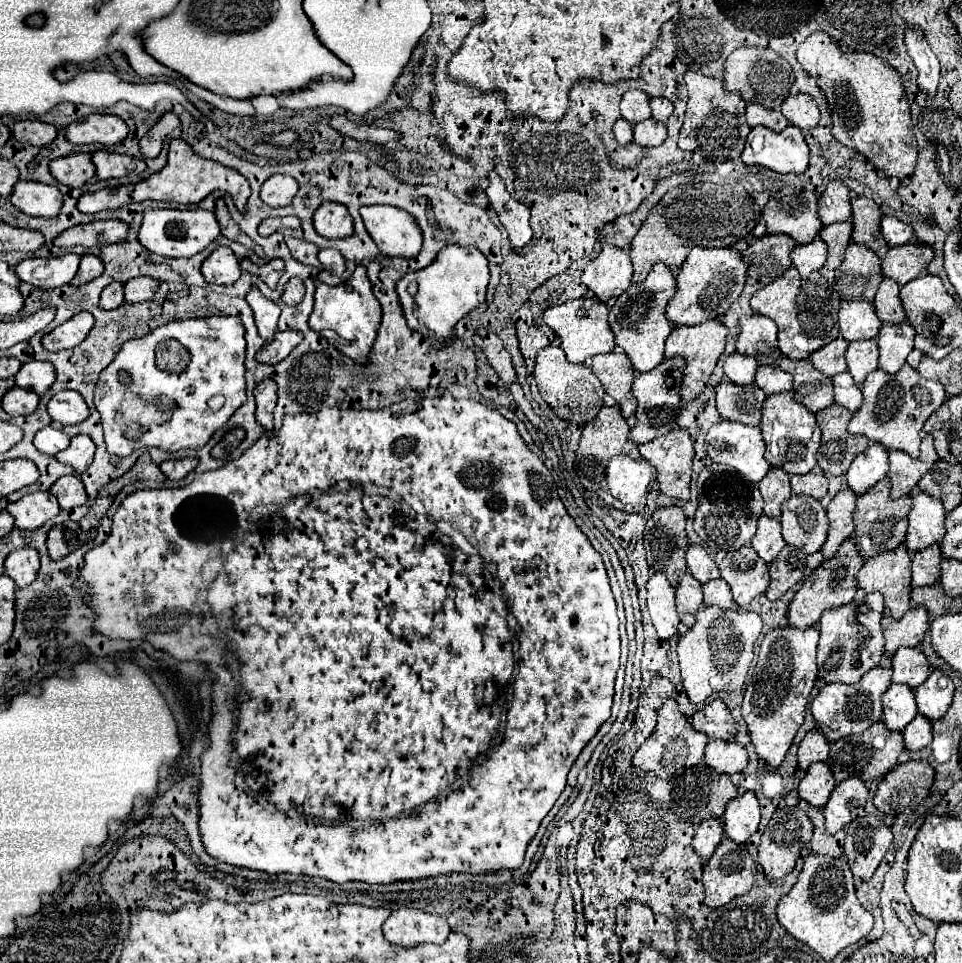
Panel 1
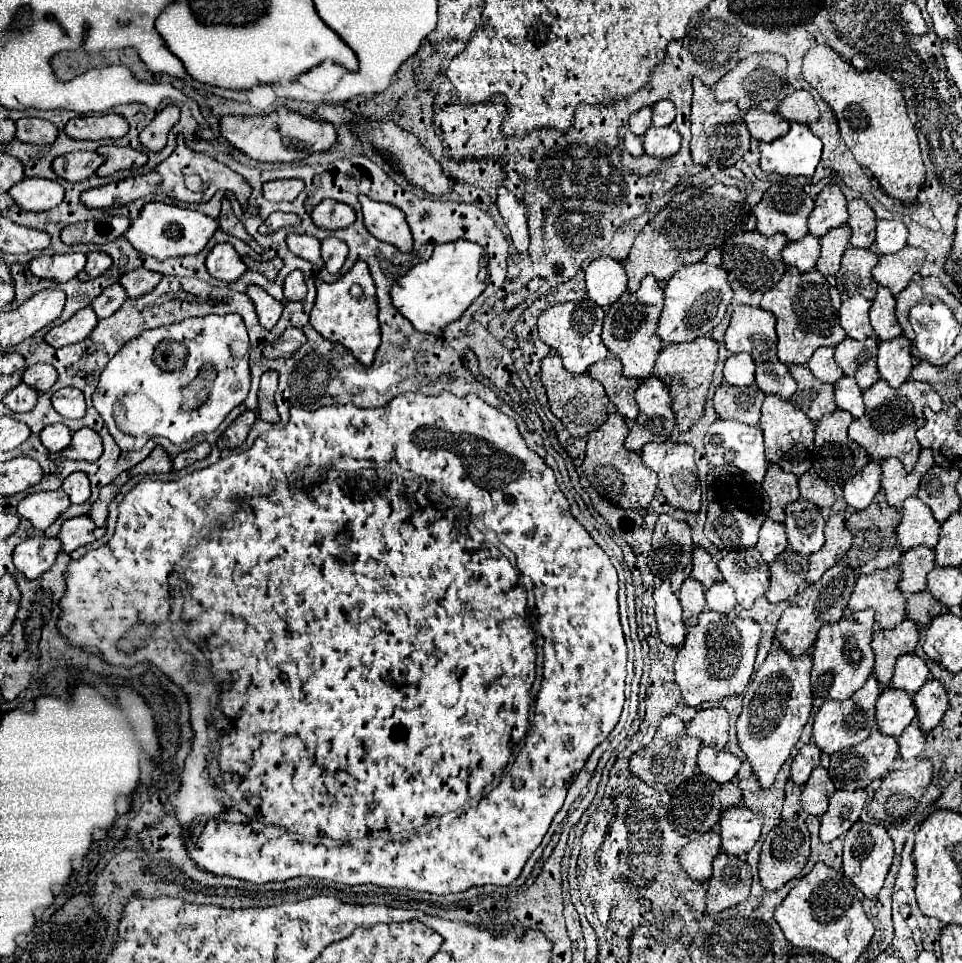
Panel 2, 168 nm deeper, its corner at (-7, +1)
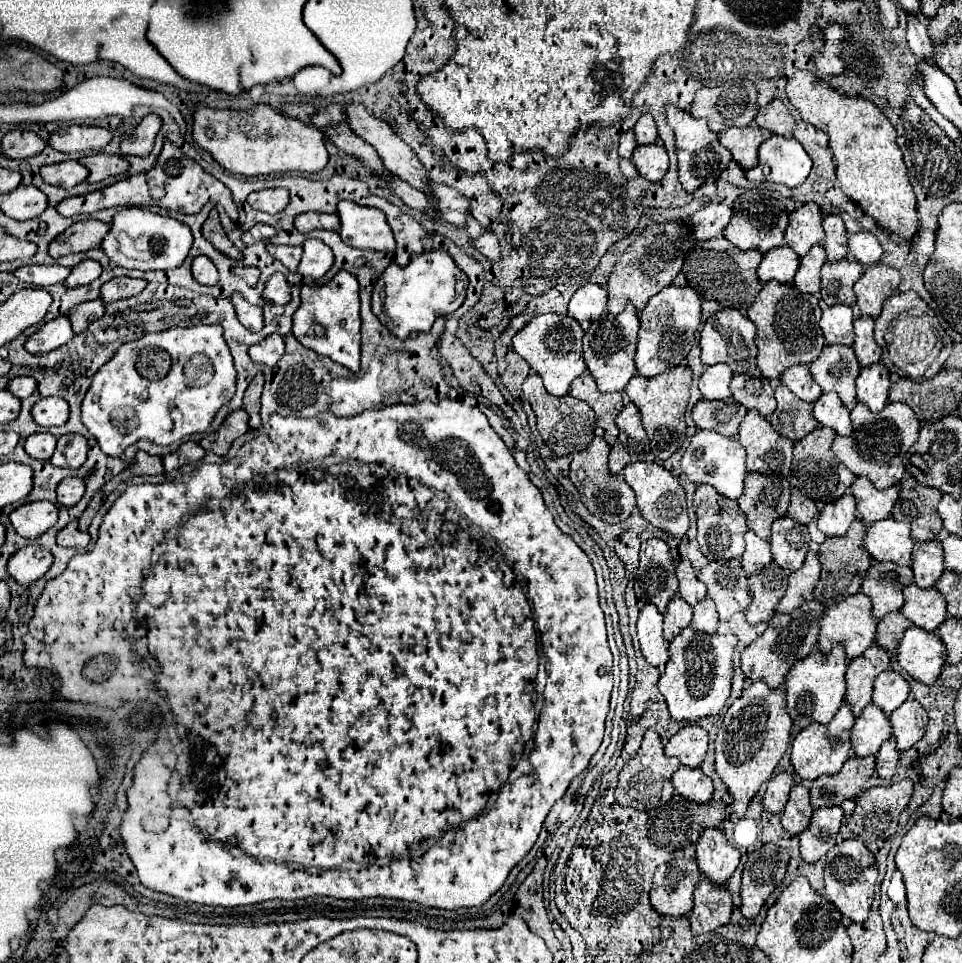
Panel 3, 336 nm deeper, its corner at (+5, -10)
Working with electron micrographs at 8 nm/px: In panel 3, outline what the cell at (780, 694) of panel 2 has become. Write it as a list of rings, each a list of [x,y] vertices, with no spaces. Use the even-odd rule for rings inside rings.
[[[764,682],[750,684],[740,698],[728,708],[722,726],[716,734],[716,762],[714,770],[734,798],[732,810],[742,818],[752,796],[770,780],[774,768],[784,756],[790,742],[792,720],[784,712],[784,690],[768,690]]]

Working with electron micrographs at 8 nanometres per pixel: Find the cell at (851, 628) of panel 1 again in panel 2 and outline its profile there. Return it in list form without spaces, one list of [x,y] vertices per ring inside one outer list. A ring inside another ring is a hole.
[[[862,609],[848,613],[836,623],[826,623],[816,637],[812,659],[812,691],[820,699],[848,699],[858,691],[874,671],[876,655],[872,649],[872,635],[876,629],[874,609]]]

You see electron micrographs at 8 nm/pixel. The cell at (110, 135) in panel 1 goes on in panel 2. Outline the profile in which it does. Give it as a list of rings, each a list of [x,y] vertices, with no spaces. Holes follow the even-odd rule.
[[[92,115],[86,117],[86,127],[76,127],[74,119],[70,119],[66,123],[64,133],[72,139],[88,139],[88,141],[96,141],[96,139],[118,139],[124,137],[128,133],[128,121],[122,115]]]

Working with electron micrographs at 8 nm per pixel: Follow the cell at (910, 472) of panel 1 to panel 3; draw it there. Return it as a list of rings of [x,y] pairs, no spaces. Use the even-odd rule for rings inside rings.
[[[864,476],[856,478],[852,482],[850,490],[856,500],[856,512],[858,512],[856,516],[866,526],[888,518],[894,502],[896,502],[896,494],[898,494],[898,486],[892,486],[888,490],[876,490],[872,486],[872,482],[868,482],[868,478],[864,478]]]

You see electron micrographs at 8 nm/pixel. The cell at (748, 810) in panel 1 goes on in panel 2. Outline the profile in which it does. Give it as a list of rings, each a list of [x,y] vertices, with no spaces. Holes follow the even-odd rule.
[[[730,807],[720,819],[722,851],[728,855],[748,853],[760,837],[764,815],[748,807]]]

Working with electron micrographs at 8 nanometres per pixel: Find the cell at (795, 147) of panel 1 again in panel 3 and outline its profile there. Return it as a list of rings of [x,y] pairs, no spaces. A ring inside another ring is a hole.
[[[770,136],[758,148],[758,166],[746,172],[748,180],[768,180],[768,182],[782,182],[790,188],[800,186],[812,168],[810,156],[804,152],[800,142],[792,136]],[[768,164],[772,172],[766,176],[762,166]]]

